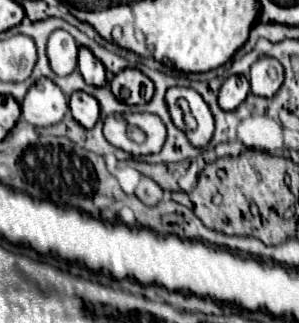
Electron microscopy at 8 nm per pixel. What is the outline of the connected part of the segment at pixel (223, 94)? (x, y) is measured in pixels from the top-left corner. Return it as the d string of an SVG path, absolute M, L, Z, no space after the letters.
M242 75L228 77L222 83L220 93L218 93L218 105L220 105L220 109L224 109L224 111L236 109L246 99L248 91L250 91L250 85L248 85L246 77L242 77Z

